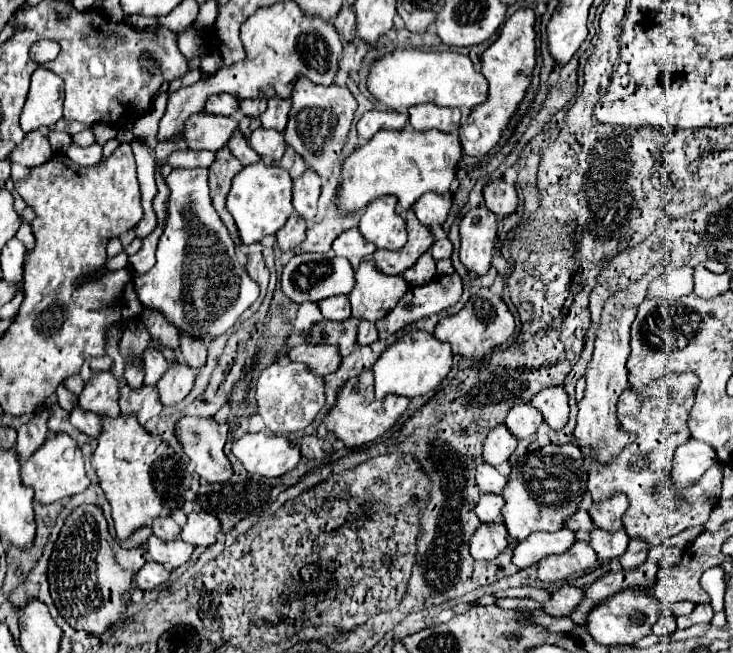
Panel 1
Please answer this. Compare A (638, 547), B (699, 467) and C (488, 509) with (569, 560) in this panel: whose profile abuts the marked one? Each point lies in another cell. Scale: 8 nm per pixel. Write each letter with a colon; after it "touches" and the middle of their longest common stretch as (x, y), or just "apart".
A: apart
B: apart
C: apart

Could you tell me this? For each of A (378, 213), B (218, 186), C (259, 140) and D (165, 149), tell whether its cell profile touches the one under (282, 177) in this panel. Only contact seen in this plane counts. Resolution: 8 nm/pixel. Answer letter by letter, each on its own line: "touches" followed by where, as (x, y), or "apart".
A: apart
B: touches (226, 202)
C: touches (269, 162)
D: apart

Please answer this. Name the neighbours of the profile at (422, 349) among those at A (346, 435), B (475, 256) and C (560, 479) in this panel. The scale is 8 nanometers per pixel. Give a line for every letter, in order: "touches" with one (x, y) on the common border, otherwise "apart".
A: touches (386, 394)
B: apart
C: apart

